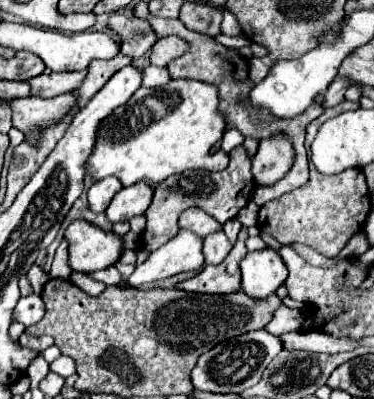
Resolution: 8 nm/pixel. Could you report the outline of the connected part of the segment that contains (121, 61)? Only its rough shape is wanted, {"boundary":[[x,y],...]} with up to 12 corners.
{"boundary":[[118,53],[108,61],[92,61],[80,93],[84,107],[102,85],[132,57]]}

